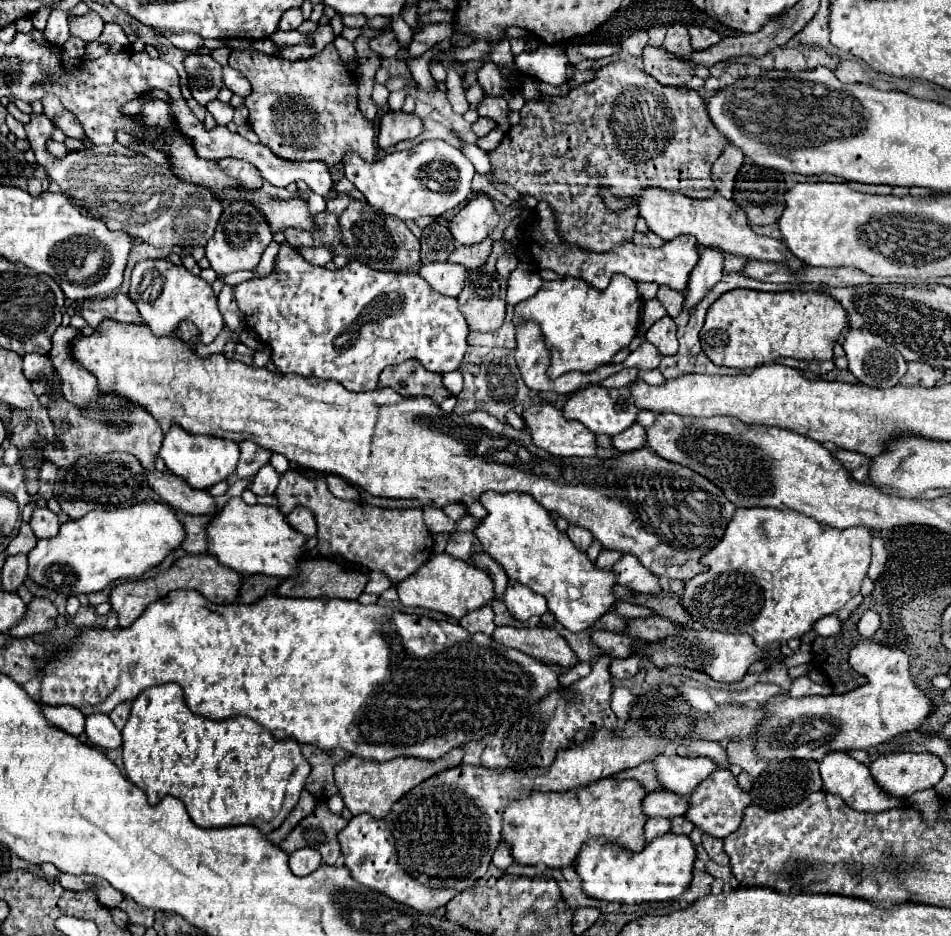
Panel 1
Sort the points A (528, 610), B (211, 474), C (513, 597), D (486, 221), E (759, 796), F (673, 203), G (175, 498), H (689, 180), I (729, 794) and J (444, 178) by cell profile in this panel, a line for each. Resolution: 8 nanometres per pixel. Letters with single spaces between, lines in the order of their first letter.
A C
B
D
E
F
G
H
I
J

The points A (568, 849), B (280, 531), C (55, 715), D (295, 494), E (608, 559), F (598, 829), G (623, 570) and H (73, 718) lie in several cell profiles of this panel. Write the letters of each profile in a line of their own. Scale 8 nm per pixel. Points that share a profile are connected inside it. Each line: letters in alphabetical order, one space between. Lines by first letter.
A F
B
C H
D
E
G

